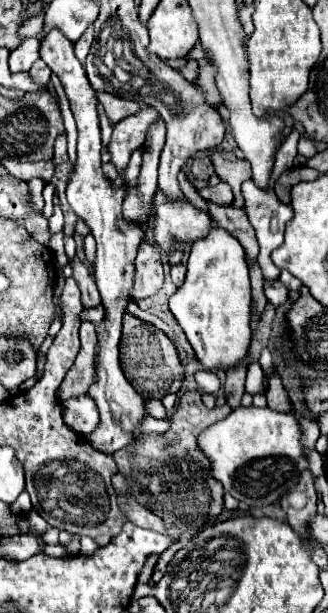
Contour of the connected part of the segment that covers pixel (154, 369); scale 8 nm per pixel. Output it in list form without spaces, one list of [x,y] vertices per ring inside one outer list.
[[[130,313],[124,315],[124,351],[120,351],[120,363],[126,379],[142,397],[146,397],[146,383],[150,397],[156,393],[162,397],[170,393],[170,385],[176,379],[182,379],[182,365],[172,341],[160,329]]]

